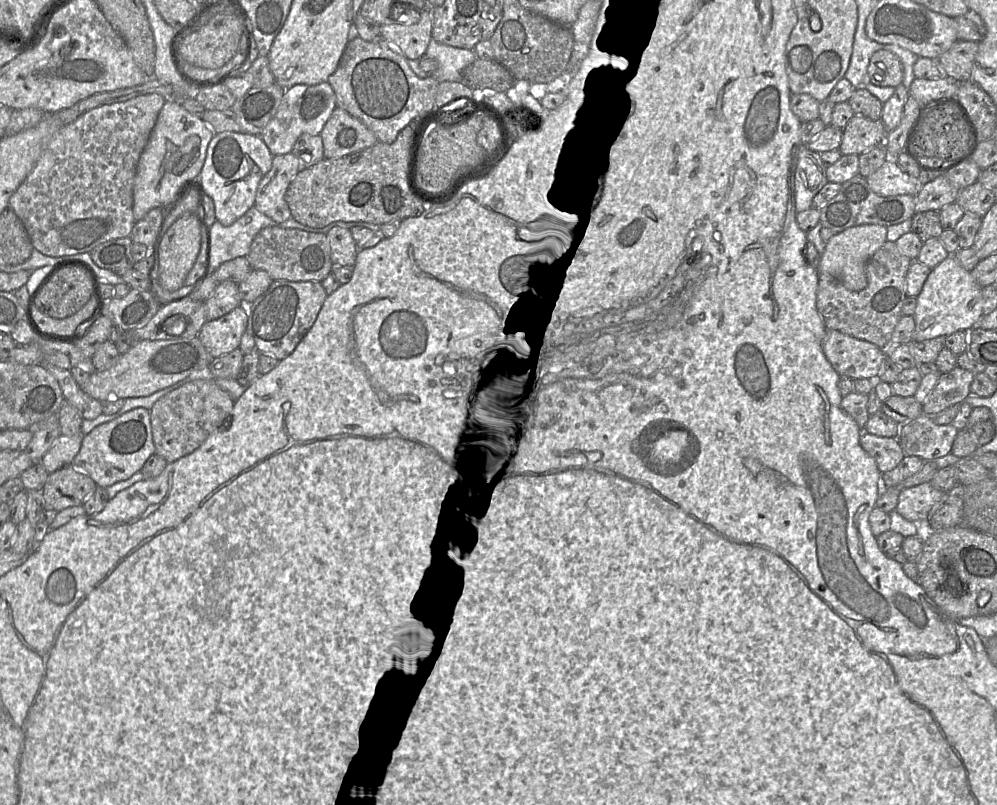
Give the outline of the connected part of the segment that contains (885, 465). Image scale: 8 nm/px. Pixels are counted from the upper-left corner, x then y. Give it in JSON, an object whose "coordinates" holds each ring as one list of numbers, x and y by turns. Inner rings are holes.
{"coordinates":[[863,432,860,445,876,461,881,474,893,470,905,457,895,437,881,437]]}

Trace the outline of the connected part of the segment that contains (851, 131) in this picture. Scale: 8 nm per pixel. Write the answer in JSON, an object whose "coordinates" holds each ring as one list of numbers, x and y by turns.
{"coordinates":[[854,114,843,129,838,150,842,155,860,155,876,146,884,145,886,134,887,131,881,120,875,121]]}

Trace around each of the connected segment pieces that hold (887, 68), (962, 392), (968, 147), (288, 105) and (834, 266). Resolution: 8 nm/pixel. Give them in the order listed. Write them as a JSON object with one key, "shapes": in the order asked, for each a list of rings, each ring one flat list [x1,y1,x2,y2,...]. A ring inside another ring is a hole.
{"shapes":[[[877,50,869,60,867,72,870,83,881,87,897,87,904,78,900,59,891,51]],[[960,367,941,374,938,383,922,405,922,412,935,416,945,409,960,405,970,395,974,373]],[[945,102,926,111,915,124,906,151,921,165,949,169,954,164,971,158,980,139,961,104]],[[329,82,316,85,297,84,285,89,282,101,260,136,272,155,291,153,302,134,320,135,325,123,336,108,336,96]],[[864,224,845,229,834,234,827,242,820,261,817,265,818,273,828,274,838,280,851,291,860,291,867,286,865,266,872,255,887,240,887,227,874,224]]]}

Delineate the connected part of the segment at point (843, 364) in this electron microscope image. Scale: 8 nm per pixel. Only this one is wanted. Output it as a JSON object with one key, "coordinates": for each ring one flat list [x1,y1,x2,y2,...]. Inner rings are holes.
{"coordinates":[[826,330,822,349,836,372,852,379,878,380,886,358,875,344,836,330]]}

